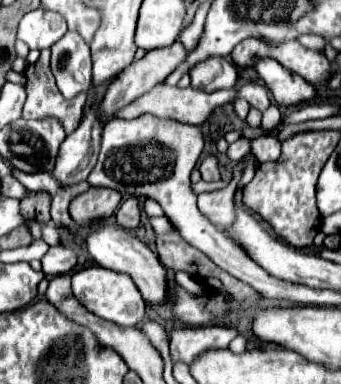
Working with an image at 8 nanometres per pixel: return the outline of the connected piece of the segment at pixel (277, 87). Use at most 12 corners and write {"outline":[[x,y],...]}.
{"outline":[[272,59],[254,69],[278,105],[316,97],[314,85]]}

